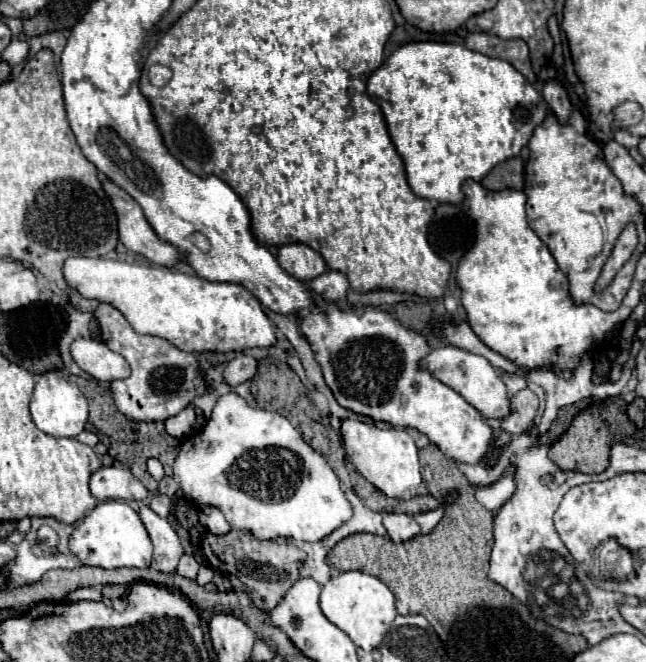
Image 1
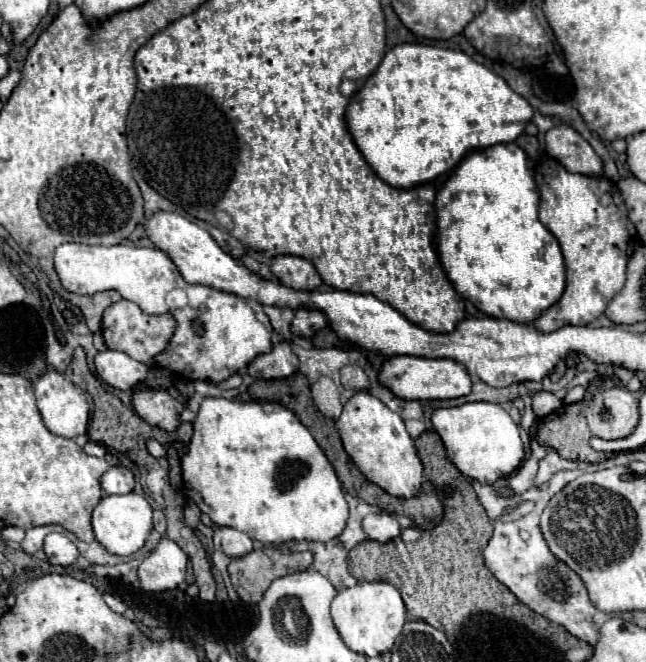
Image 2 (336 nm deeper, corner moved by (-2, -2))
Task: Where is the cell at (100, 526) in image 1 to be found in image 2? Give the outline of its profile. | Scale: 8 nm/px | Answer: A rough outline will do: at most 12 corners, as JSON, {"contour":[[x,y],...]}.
{"contour":[[129,492],[93,510],[97,542],[131,556],[149,538],[151,504]]}

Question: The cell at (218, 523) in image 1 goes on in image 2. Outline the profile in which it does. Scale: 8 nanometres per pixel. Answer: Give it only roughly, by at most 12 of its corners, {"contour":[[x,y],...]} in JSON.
{"contour":[[215,528],[215,550],[239,558],[253,540],[235,528]]}

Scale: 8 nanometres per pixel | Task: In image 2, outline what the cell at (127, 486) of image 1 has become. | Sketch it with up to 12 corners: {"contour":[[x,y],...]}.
{"contour":[[125,466],[107,470],[101,478],[105,494],[127,494],[135,484]]}

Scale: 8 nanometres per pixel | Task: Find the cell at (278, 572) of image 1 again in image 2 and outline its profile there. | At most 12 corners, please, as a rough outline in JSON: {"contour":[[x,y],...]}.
{"contour":[[261,548],[229,564],[239,598],[257,604],[275,578],[307,570],[311,552]]}

